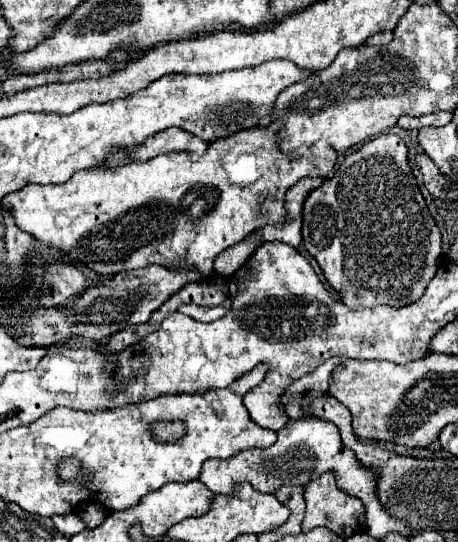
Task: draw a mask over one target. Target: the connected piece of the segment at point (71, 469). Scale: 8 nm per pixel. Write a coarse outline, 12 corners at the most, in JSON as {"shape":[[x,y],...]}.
{"shape":[[66,461],[58,467],[64,481],[76,479],[78,461]]}

